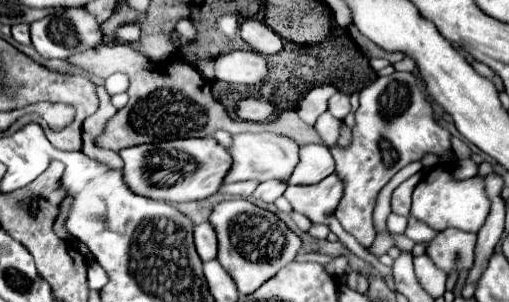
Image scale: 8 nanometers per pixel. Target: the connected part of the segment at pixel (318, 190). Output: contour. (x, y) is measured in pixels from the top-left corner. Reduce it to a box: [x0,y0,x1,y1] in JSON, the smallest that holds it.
[284,173,392,276]

